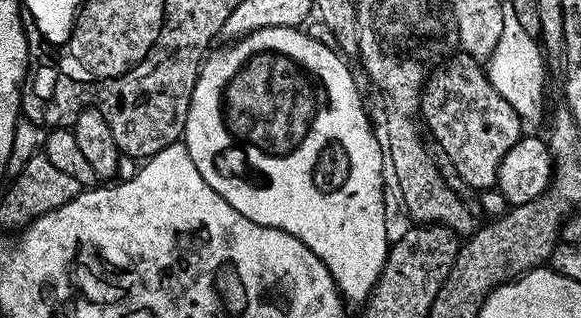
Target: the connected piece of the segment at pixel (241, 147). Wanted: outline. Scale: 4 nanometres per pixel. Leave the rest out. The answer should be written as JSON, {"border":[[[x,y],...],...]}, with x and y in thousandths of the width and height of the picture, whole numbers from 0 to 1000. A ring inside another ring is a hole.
{"border":[[[518,85],[456,88],[401,129],[389,145],[396,151],[382,151],[377,164],[363,160],[341,220],[341,255],[330,283],[317,450],[324,484],[330,484],[330,509],[337,509],[337,535],[344,535],[351,572],[358,572],[358,585],[365,585],[372,610],[379,610],[403,657],[420,673],[420,686],[448,711],[480,717],[503,736],[525,780],[537,786],[561,827],[590,934],[616,928],[618,937],[628,937],[635,931],[637,915],[644,909],[644,890],[657,865],[668,789],[663,616],[666,607],[657,572],[661,465],[647,447],[639,368],[633,352],[630,365],[628,346],[623,343],[623,302],[616,292],[616,264],[609,255],[601,208],[594,201],[597,192],[566,135],[552,138],[544,116],[520,97],[527,94]]]}

